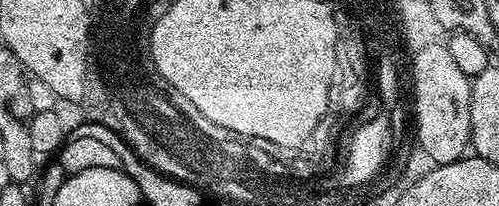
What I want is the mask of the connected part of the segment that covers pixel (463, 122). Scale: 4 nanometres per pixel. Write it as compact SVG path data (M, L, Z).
M431 42L427 47L421 48L417 52L415 58L412 60L411 64L412 72L412 84L413 89L413 99L415 98L415 134L419 137L419 146L432 158L432 163L444 166L450 162L455 162L457 159L464 157L468 153L471 144L471 125L469 124L469 100L471 99L471 79L465 76L465 72L461 72L461 68L457 68L457 63L453 61L449 56L446 45L437 44Z

